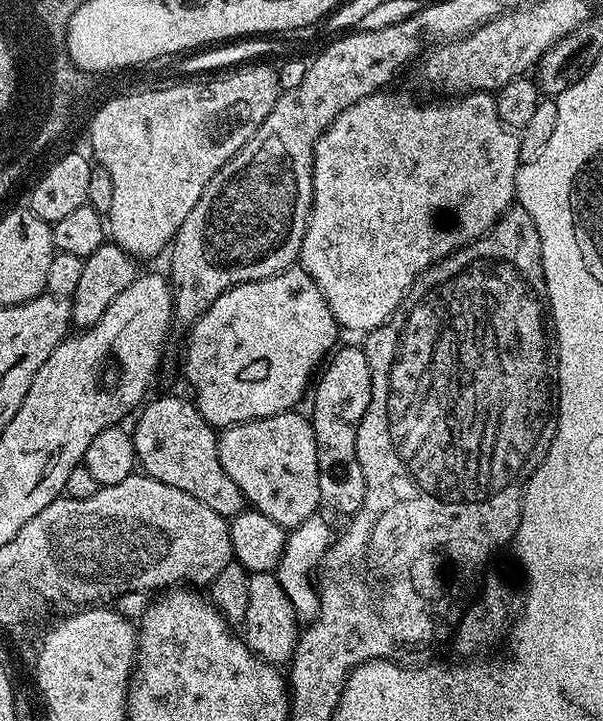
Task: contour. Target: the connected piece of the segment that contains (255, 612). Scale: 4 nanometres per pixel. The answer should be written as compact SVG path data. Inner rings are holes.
M273 571L253 572L249 575L247 598L242 611L242 625L244 624L242 636L253 655L268 664L287 665L291 661L299 639L298 620L299 617L293 604L286 598L285 591L282 590Z

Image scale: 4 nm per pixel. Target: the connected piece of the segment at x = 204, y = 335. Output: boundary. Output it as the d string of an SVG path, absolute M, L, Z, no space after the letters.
M299 266L285 268L277 276L271 276L265 280L246 282L245 284L239 284L230 290L226 290L199 316L195 324L191 325L189 332L192 333L188 336L188 349L184 352L184 376L188 379L189 386L196 391L194 403L198 411L202 414L202 418L206 418L206 422L217 430L223 430L235 424L241 424L243 420L257 420L258 418L266 418L279 412L295 409L297 407L296 403L303 398L304 391L306 391L305 396L309 391L318 369L325 363L326 357L338 344L338 341L336 341L338 325L334 314L330 310L330 306L326 302L326 298L322 294L322 290L318 290L314 278L310 278L308 271Z

